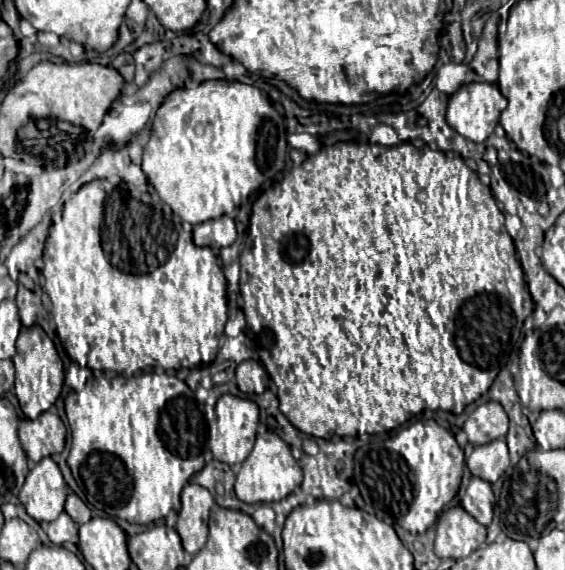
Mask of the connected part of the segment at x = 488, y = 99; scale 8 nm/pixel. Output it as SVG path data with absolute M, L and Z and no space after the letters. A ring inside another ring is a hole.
M470 82L462 84L458 92L454 92L448 100L448 112L446 112L446 122L466 140L472 142L484 142L494 128L498 126L498 118L502 110L506 108L506 98L498 90L496 84L486 84L486 82Z

